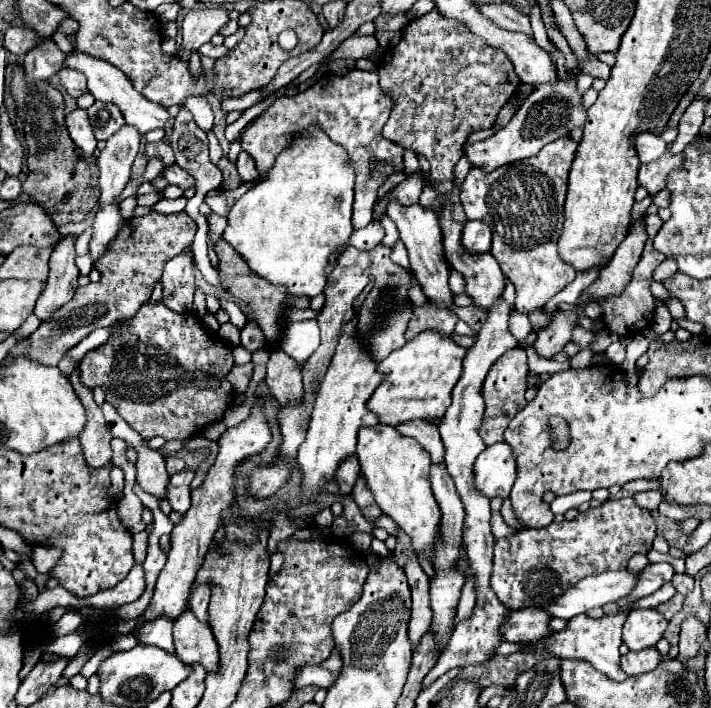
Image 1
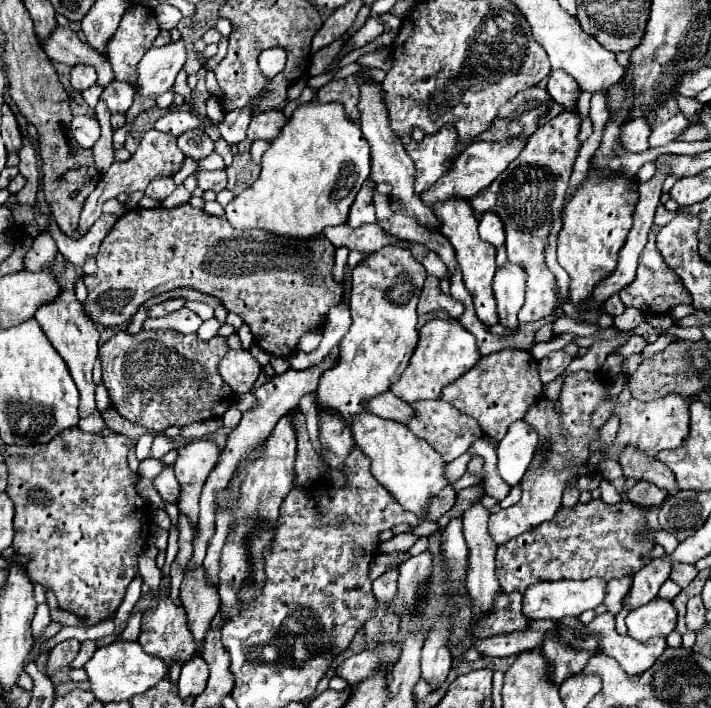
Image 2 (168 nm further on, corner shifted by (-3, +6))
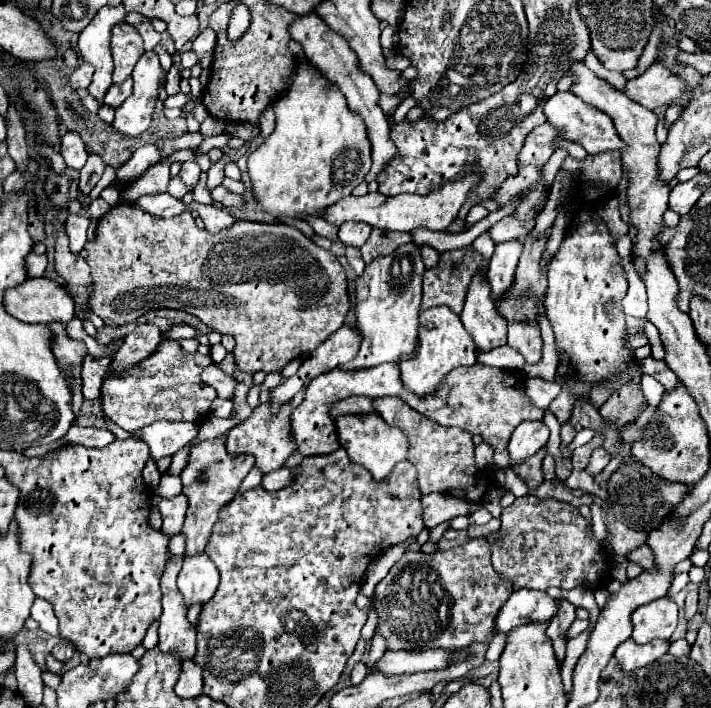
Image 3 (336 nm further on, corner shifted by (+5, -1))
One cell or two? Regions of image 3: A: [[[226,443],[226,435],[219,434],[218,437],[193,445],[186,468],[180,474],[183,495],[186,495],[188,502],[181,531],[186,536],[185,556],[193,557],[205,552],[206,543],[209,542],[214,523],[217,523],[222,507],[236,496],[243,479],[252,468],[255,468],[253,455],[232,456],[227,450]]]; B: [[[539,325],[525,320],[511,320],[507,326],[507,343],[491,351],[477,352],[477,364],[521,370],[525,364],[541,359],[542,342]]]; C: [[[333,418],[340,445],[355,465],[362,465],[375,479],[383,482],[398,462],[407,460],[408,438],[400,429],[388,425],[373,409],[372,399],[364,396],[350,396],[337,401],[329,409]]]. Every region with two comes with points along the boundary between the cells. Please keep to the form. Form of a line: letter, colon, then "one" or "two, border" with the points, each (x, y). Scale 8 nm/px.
A: one
B: two, border (506, 344), (515, 348), (523, 356), (526, 363)
C: two, border (374, 412), (344, 413), (338, 414), (333, 418)

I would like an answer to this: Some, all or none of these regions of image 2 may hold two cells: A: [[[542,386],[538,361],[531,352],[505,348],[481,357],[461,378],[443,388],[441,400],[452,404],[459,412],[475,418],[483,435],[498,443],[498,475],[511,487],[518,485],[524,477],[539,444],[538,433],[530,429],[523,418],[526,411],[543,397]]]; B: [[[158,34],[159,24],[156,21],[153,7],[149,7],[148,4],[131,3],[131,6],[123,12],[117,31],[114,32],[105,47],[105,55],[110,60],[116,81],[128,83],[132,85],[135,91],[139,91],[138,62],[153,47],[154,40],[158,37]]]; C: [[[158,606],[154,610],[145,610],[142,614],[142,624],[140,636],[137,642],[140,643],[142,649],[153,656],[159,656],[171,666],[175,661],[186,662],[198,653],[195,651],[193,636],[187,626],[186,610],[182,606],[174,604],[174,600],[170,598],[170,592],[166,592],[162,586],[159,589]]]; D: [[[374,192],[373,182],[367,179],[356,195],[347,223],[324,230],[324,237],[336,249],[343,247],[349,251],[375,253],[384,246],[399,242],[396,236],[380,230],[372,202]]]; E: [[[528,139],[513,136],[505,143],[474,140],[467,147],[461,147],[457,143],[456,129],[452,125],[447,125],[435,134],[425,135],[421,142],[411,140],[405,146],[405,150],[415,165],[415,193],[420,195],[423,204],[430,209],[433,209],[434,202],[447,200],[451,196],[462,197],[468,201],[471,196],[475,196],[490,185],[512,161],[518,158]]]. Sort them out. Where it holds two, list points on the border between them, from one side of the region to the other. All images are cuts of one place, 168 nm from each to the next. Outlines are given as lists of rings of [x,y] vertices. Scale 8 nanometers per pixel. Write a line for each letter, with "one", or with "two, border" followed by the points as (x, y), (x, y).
A: two, border (522, 419), (515, 421), (498, 442)
B: one
C: one
D: two, border (347, 222), (352, 227), (368, 222), (376, 222)
E: two, border (465, 147), (451, 162), (449, 170), (420, 195)

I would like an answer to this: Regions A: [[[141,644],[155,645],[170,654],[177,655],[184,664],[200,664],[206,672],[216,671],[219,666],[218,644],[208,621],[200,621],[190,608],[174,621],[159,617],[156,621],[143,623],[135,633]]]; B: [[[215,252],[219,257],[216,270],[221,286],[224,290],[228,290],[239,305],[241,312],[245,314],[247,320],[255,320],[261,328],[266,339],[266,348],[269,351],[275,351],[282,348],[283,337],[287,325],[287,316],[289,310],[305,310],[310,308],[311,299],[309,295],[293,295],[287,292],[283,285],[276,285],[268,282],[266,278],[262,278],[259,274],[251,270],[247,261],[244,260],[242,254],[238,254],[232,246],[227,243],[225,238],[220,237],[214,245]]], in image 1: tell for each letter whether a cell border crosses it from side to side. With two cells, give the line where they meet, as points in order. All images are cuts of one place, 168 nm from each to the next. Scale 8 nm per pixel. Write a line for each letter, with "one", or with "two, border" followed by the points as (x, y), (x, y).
A: two, border (173, 621), (171, 636), (176, 654)
B: one

